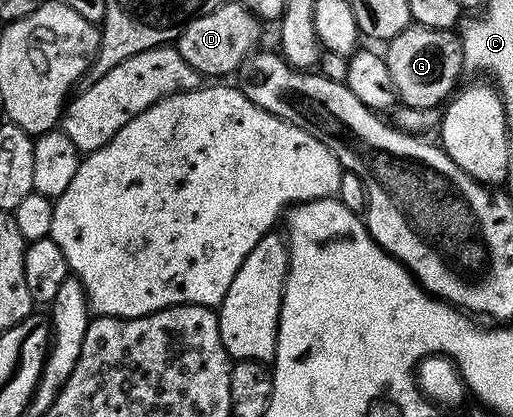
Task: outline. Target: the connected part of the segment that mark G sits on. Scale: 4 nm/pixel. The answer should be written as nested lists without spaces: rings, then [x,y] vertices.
[[[413,23],[403,33],[388,40],[384,70],[391,73],[391,81],[397,90],[397,98],[406,108],[427,111],[442,106],[454,94],[453,86],[463,75],[465,54],[461,48],[461,36],[456,30],[431,29]]]

